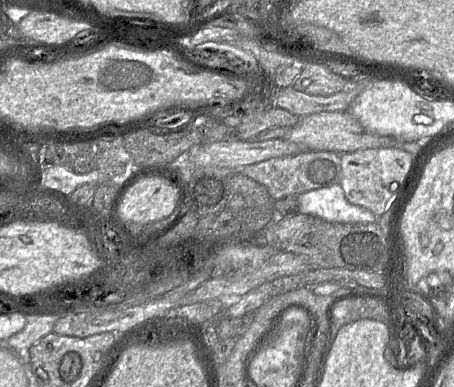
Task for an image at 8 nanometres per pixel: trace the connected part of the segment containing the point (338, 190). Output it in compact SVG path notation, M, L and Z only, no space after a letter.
M340 184L298 195L298 212L336 223L375 223L376 215L365 207L351 204Z

